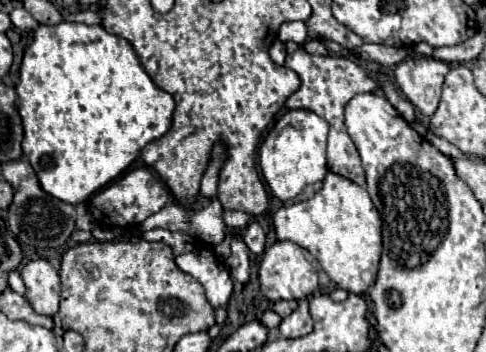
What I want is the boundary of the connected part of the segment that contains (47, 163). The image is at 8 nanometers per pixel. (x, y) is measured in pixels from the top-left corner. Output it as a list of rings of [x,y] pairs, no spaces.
[[[60,22],[54,26],[40,25],[40,28],[35,31],[31,44],[24,50],[16,92],[18,92],[18,110],[22,116],[22,124],[24,124],[24,140],[22,140],[24,156],[28,158],[32,168],[38,172],[38,180],[40,180],[44,192],[48,192],[50,196],[54,196],[62,202],[68,202],[68,204],[84,202],[90,194],[94,194],[96,190],[100,190],[102,186],[112,182],[116,176],[120,176],[140,156],[140,150],[146,144],[150,144],[152,140],[158,140],[160,136],[164,136],[168,132],[168,128],[172,124],[172,112],[174,112],[174,98],[150,80],[150,76],[142,68],[130,42],[120,36],[108,34],[98,24],[90,26],[90,24],[82,24],[82,22]]]

